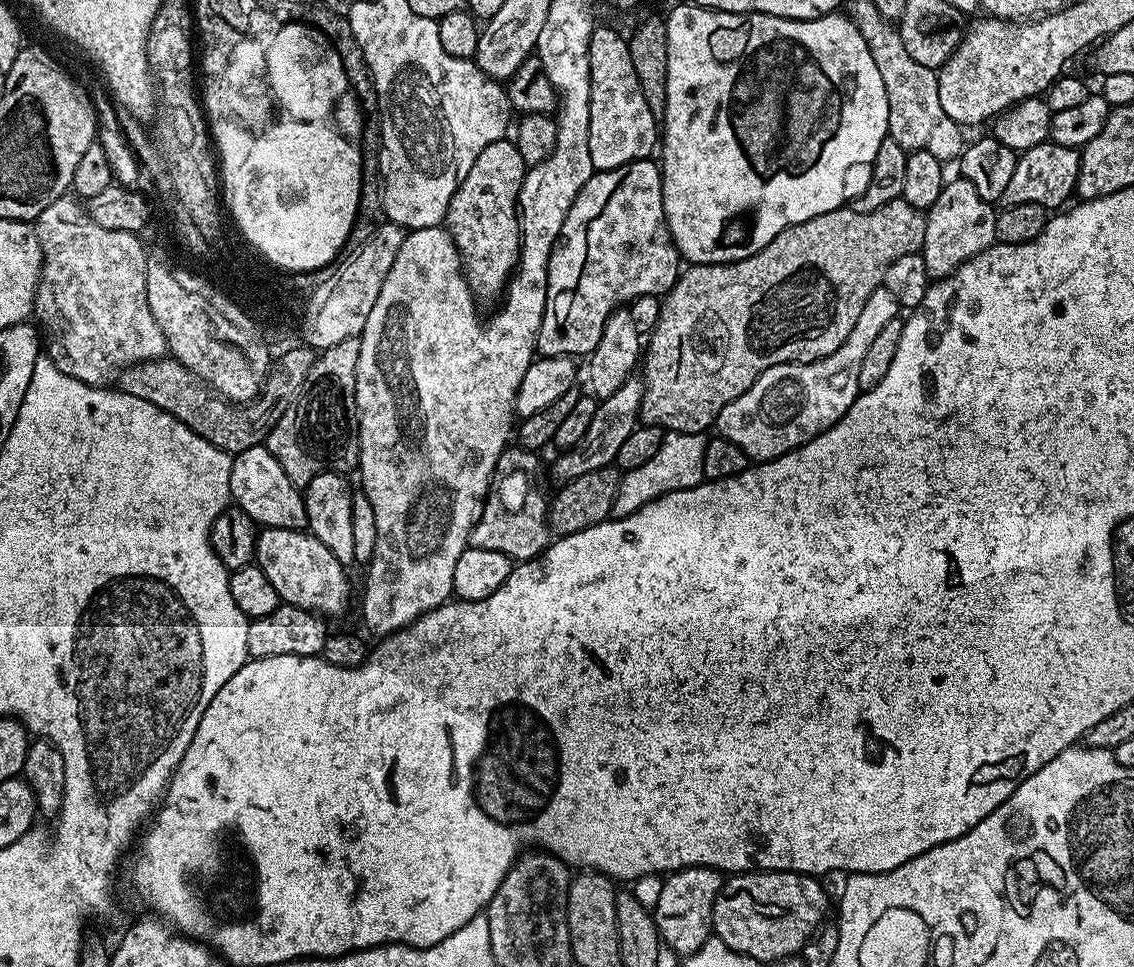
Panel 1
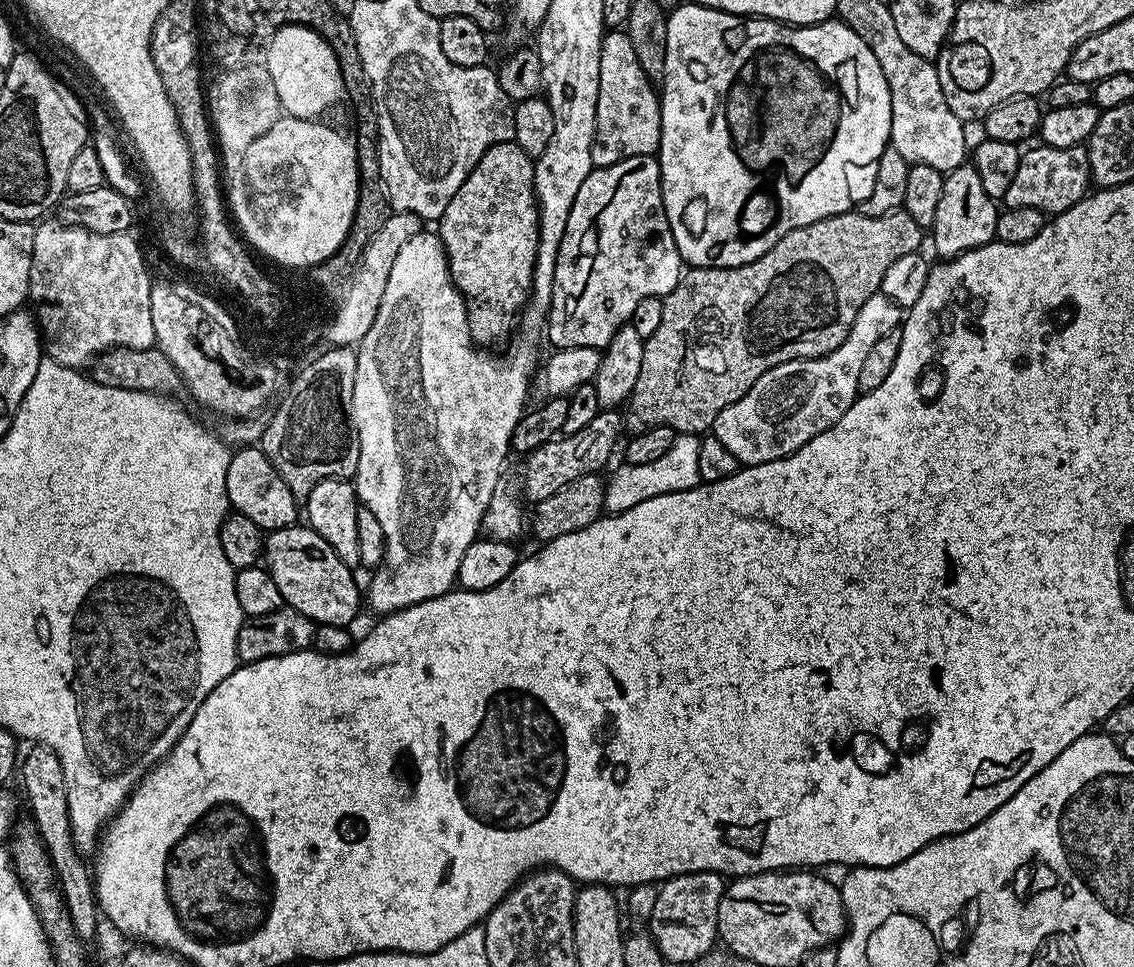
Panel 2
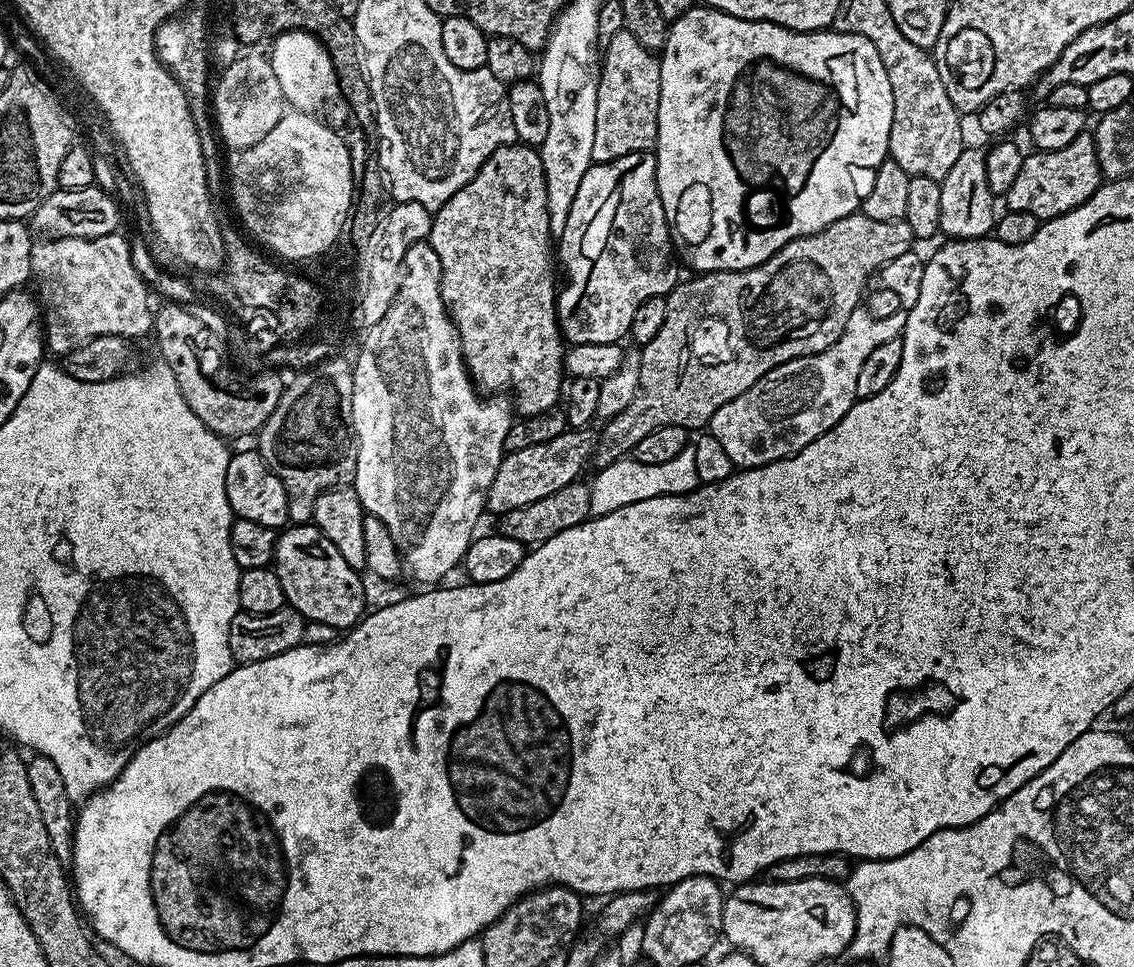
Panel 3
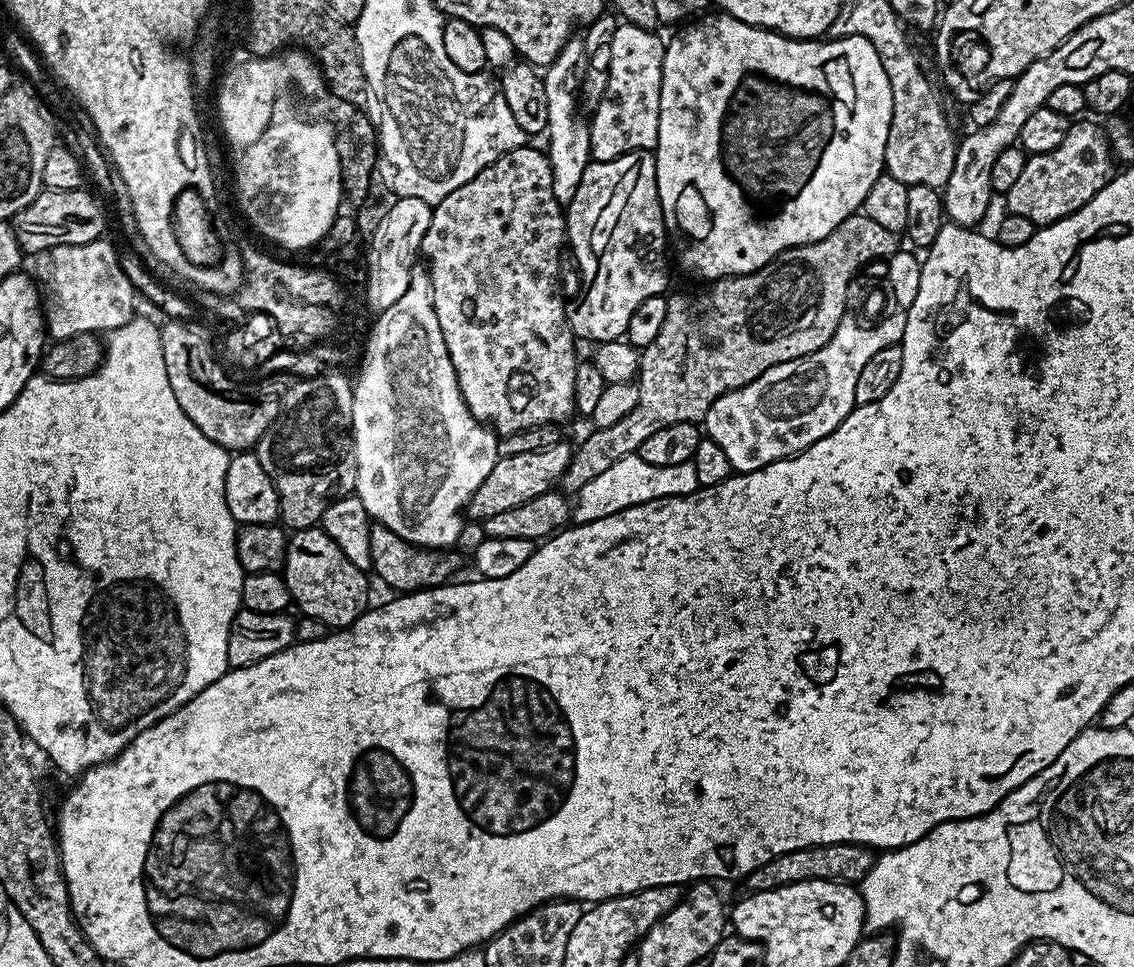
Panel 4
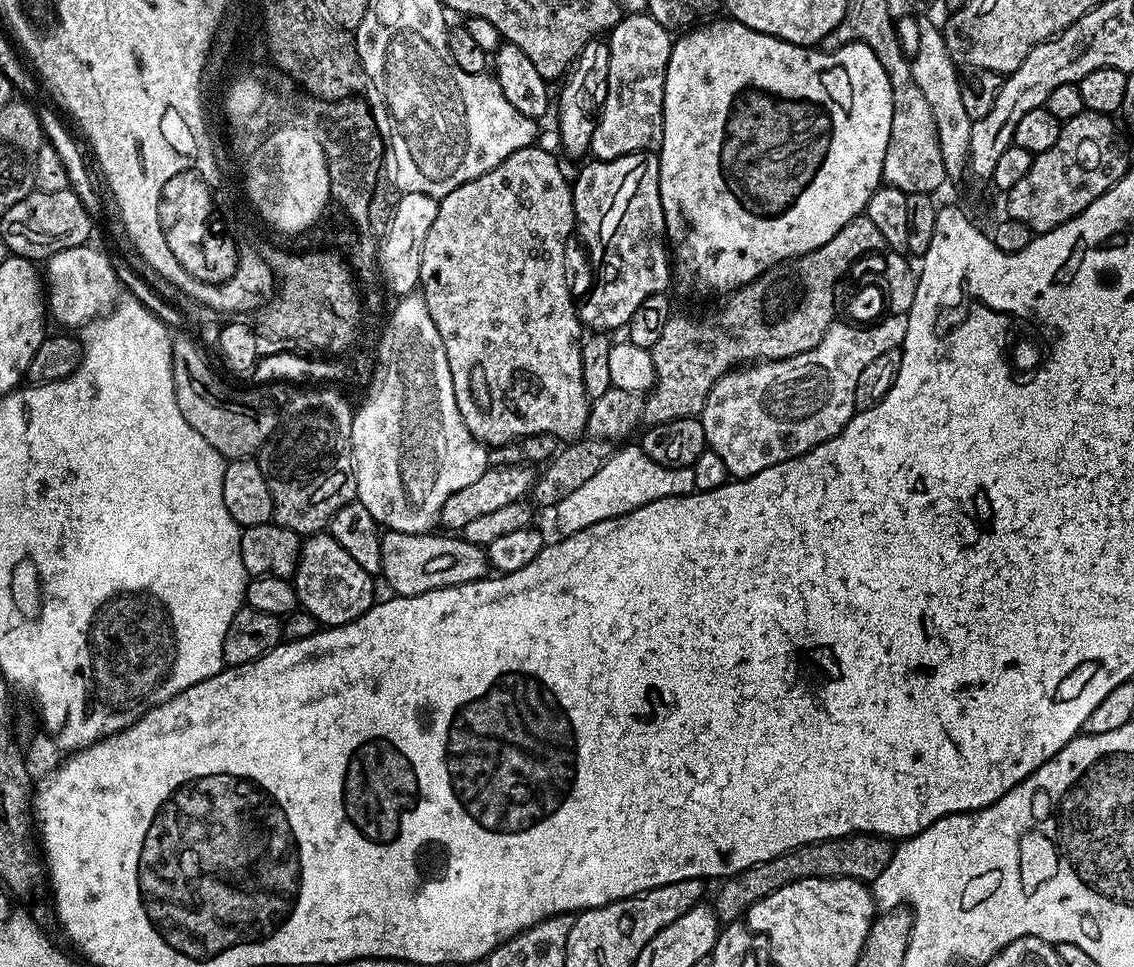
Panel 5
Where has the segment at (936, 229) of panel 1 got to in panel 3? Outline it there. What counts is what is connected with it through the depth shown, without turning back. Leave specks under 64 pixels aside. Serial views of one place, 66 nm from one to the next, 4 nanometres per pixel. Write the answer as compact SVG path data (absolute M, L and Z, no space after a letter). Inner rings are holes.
M966 146L958 154L958 162L950 166L950 174L940 181L942 190L942 222L940 232L954 240L979 240L993 231L998 219L998 211L992 203L994 197L990 182L986 182L985 149Z

